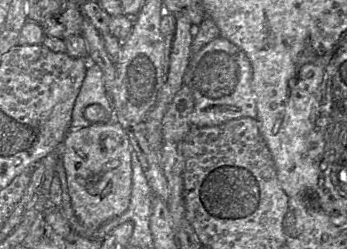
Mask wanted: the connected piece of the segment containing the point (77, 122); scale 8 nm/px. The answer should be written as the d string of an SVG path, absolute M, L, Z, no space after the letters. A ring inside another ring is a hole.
M88 61L85 78L75 100L71 126L73 129L87 127L91 122L84 118L84 109L92 104L100 105L107 113L109 121L115 121L115 108L105 90L103 72L94 62Z

